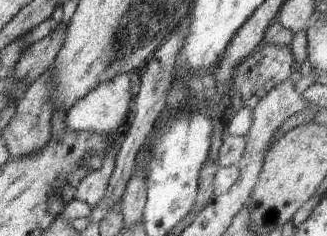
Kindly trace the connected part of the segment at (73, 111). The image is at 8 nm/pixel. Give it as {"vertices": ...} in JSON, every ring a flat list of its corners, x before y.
{"vertices":[[128,74,116,75,110,81,100,83,90,93,86,93,82,99,78,99,66,114,65,122,72,131,94,131,98,135,112,135,119,132,131,114,134,95,130,93,130,78]]}

